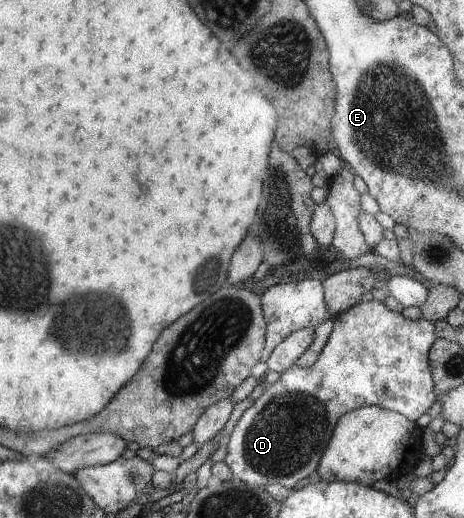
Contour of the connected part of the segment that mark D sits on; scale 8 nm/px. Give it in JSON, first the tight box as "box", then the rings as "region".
{"box":[224,300,437,490],"region":[[[372,300],[367,303],[360,302],[358,305],[351,307],[350,310],[334,316],[334,325],[331,335],[329,335],[322,353],[319,353],[319,358],[309,367],[299,367],[297,365],[289,367],[275,383],[271,385],[266,384],[265,391],[261,393],[261,397],[255,400],[255,403],[253,403],[253,405],[241,415],[241,419],[237,421],[237,425],[235,425],[235,429],[233,429],[233,433],[231,433],[231,439],[227,446],[227,457],[225,457],[224,460],[227,467],[229,467],[233,473],[233,480],[243,481],[243,483],[247,483],[247,485],[257,487],[265,487],[271,484],[279,484],[289,490],[298,487],[311,473],[318,470],[318,464],[321,462],[322,456],[329,446],[331,435],[338,424],[338,420],[349,411],[361,407],[375,405],[405,415],[407,419],[418,420],[425,411],[430,410],[436,403],[435,393],[437,389],[433,389],[433,397],[431,397],[431,385],[433,385],[431,373],[433,369],[430,368],[429,357],[431,347],[434,346],[436,338],[437,332],[435,331],[433,322],[423,318],[416,321],[405,319],[402,313],[395,313],[395,311],[387,309],[385,303],[377,300]]]}

